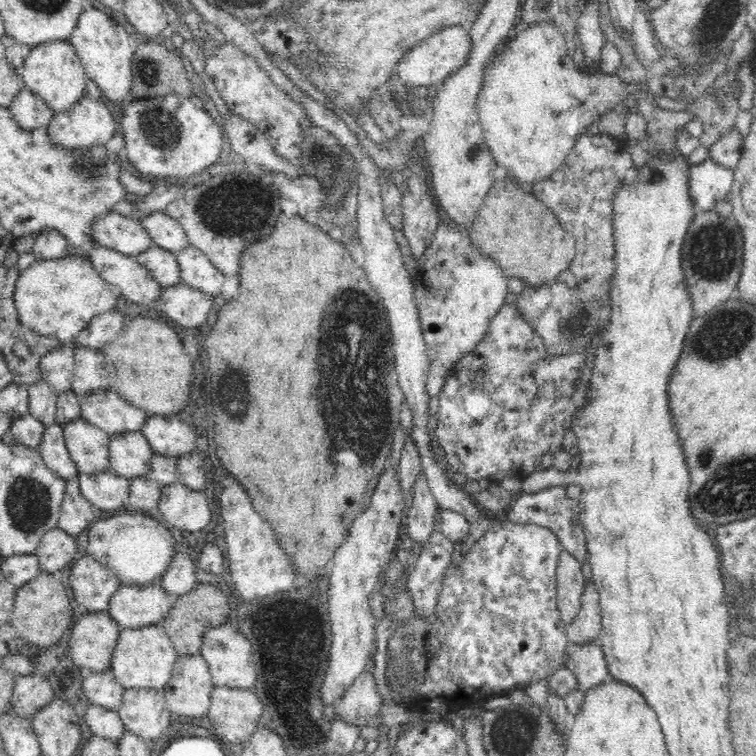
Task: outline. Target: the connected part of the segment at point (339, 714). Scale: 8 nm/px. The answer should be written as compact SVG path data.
M376 647L372 650L372 654L370 654L366 672L362 672L362 676L358 676L354 680L354 684L335 703L333 718L359 726L359 728L362 728L362 726L366 728L378 716L381 698L376 688L376 681L374 681L372 676L375 650Z

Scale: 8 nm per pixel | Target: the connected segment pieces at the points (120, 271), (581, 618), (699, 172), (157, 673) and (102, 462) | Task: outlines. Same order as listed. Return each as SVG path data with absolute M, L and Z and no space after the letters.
M90 246L88 250L88 258L92 265L94 265L96 271L98 271L98 274L100 274L100 277L116 289L117 292L123 294L126 300L151 308L157 304L160 296L162 296L162 285L150 275L150 271L145 266L142 266L135 257L120 254L115 250L110 250L103 246Z
M592 579L586 582L584 593L580 598L580 612L574 620L567 625L567 637L571 644L586 644L601 633L601 602L598 591Z
M711 158L689 168L689 193L696 212L708 212L724 200L733 185L735 171L716 164Z
M161 624L122 629L111 656L111 671L125 688L147 688L162 691L170 680L178 653Z
M81 416L72 422L62 423L62 425L64 437L66 438L66 447L68 447L70 456L80 473L89 475L98 471L109 470L111 436L107 432L90 424Z

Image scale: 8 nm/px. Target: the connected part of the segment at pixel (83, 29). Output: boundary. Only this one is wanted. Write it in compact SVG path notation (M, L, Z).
M86 5L69 40L83 64L86 74L97 84L102 98L109 104L126 103L132 88L132 60L130 36L105 11Z

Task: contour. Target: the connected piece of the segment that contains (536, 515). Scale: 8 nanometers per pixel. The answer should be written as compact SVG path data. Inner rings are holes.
M556 486L542 489L540 492L521 493L503 519L520 524L536 524L548 527L558 537L562 548L575 556L580 564L584 564L588 556L584 529L578 517L581 510L578 502L566 495L565 489L564 486Z

